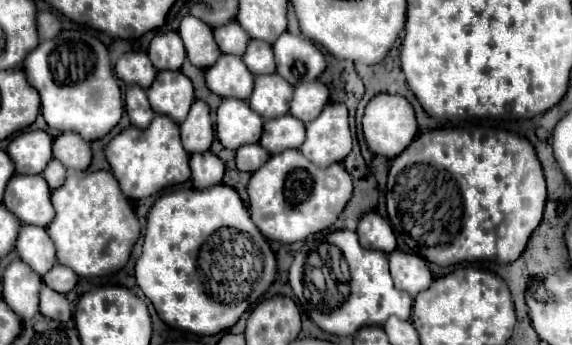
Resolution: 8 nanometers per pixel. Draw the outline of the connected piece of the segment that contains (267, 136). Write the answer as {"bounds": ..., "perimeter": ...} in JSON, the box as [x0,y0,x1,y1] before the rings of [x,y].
{"bounds":[260,113,304,155],"perimeter":[[[290,113],[264,123],[260,145],[264,145],[268,153],[274,155],[282,153],[284,149],[298,149],[302,143],[304,143],[304,123],[292,117]]]}

